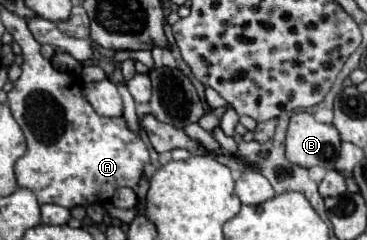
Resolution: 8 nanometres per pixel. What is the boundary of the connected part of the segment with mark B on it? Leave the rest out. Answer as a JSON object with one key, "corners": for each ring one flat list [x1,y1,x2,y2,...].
{"corners":[[298,112,290,118,290,126,286,132,286,158,292,164,310,168,310,166,324,166,324,168,334,168,334,160,340,154,340,136,338,130,332,124,322,124,316,122,312,114,308,112]]}

